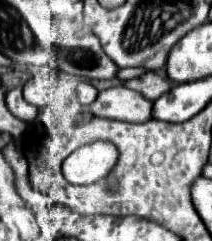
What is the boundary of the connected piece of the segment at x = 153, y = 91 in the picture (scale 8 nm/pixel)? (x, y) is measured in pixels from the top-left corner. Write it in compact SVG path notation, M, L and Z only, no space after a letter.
M148 72L142 78L126 80L124 86L144 94L148 100L158 100L162 94L168 94L168 90L170 90L168 80L164 76L160 76L160 74L156 74L156 72Z

